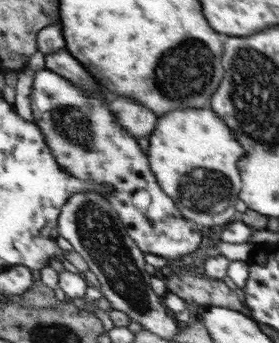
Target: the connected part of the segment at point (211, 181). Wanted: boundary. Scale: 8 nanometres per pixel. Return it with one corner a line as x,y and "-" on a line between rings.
174,109
170,111
170,115
162,115
158,119
158,131
154,131
154,135
150,135
148,139
149,168
156,177
158,187
173,200
181,212
181,217
194,223
198,228
228,225
234,213
234,209
228,207
232,207
232,203
238,197
238,189
241,190
236,161
244,155
244,151
236,143
230,129
222,123
222,119
218,119
210,109

